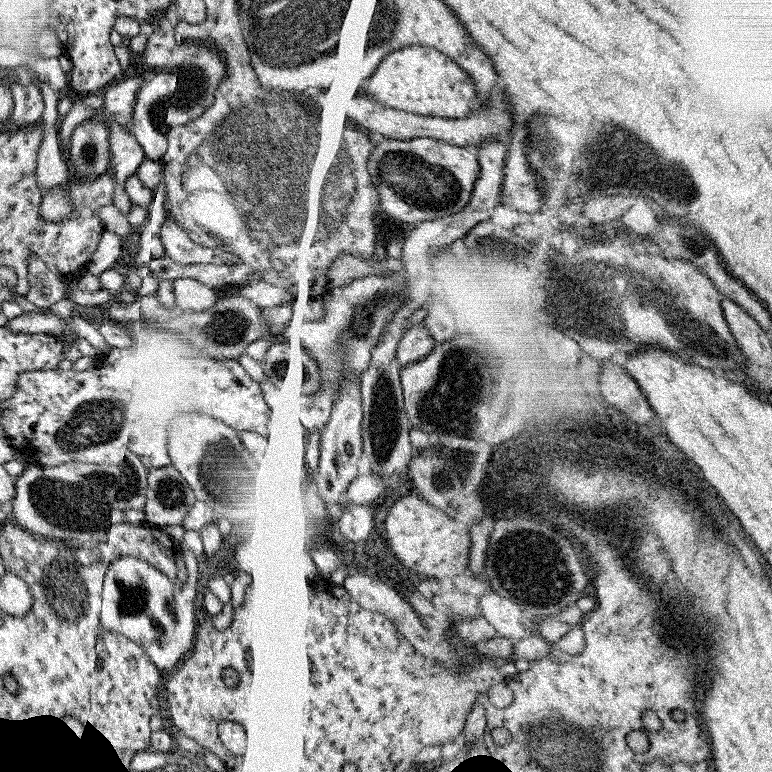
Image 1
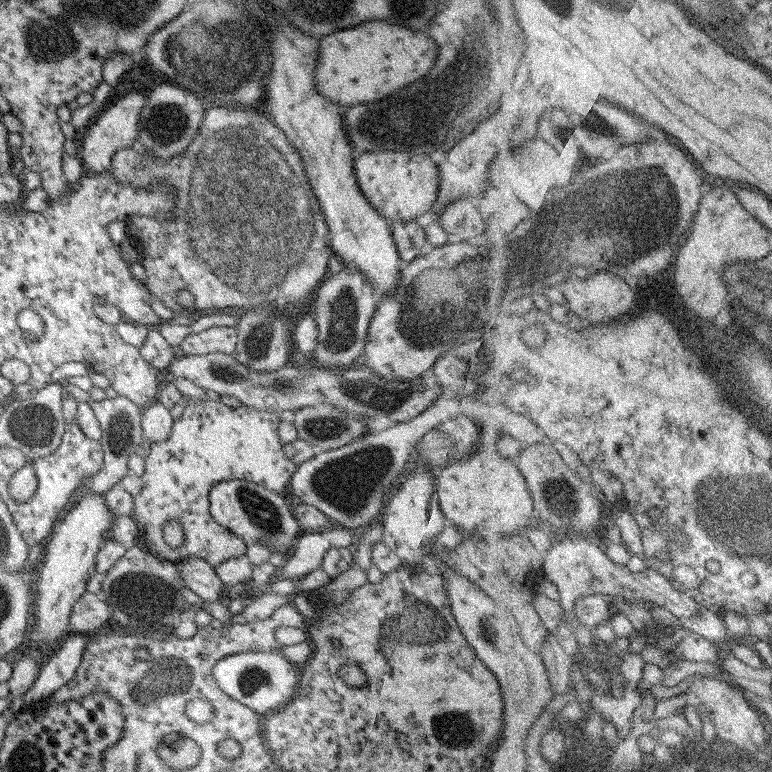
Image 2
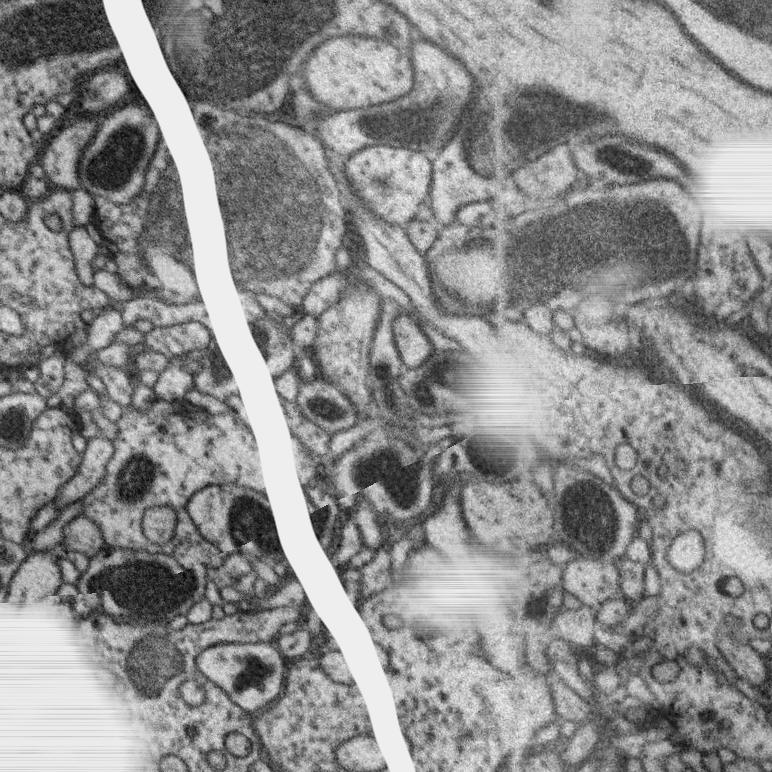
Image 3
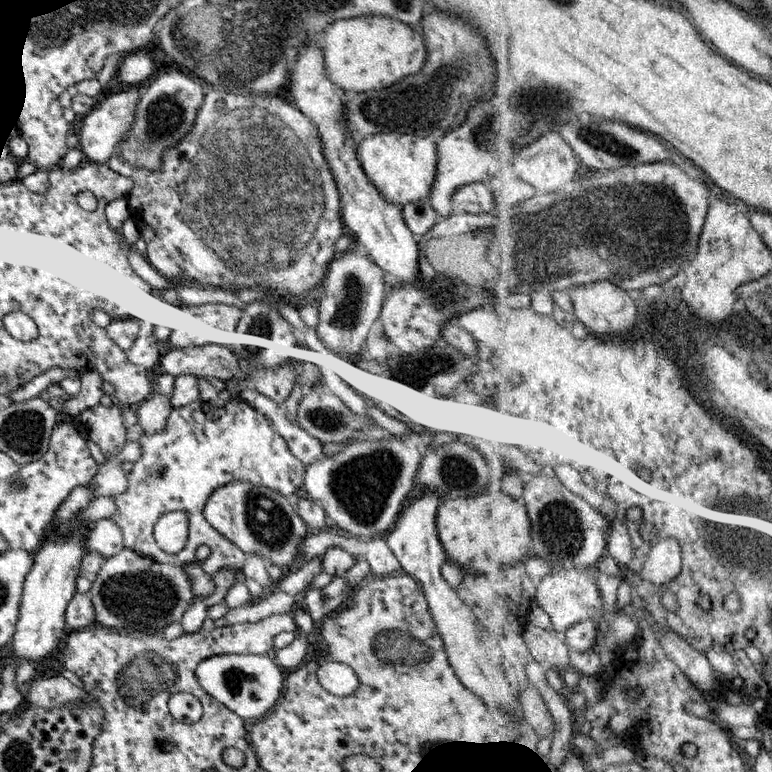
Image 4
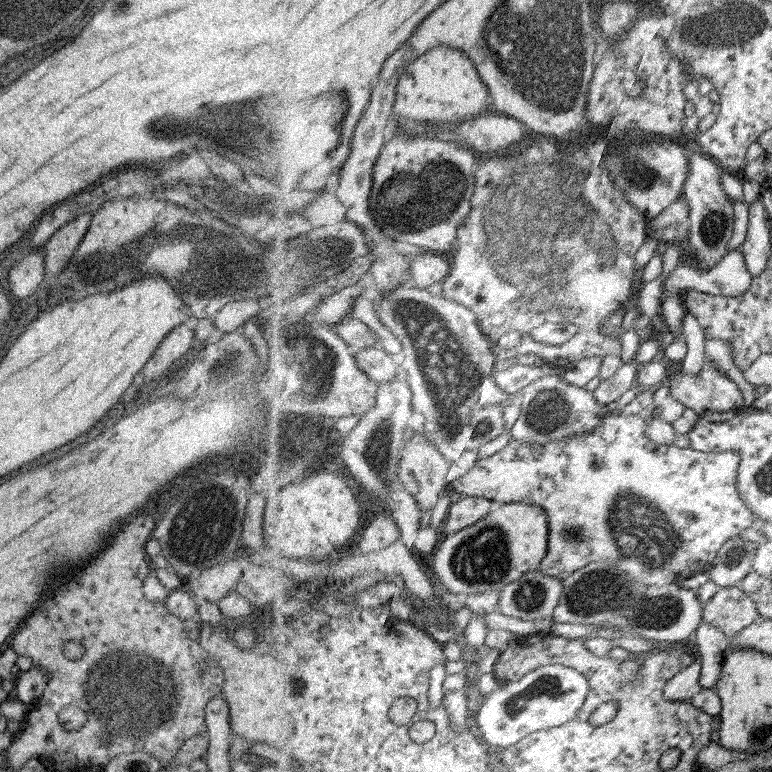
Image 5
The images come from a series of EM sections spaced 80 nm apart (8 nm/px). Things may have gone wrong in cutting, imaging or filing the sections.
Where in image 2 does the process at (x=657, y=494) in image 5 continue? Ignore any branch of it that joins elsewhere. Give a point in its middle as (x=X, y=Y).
(x=212, y=442)

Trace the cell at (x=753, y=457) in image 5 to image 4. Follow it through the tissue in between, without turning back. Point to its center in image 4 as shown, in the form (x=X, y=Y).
(x=22, y=518)

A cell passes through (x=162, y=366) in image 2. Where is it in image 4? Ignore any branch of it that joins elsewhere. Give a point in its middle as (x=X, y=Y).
(x=146, y=352)

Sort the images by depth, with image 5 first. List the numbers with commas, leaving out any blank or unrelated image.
5, 1, 3, 4, 2

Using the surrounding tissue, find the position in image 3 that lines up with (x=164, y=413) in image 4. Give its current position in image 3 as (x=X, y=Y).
(x=148, y=410)

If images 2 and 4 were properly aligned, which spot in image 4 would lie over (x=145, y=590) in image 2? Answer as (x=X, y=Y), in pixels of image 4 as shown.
(x=137, y=587)

